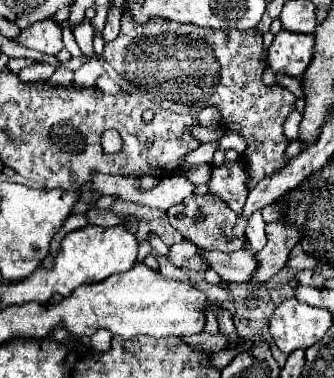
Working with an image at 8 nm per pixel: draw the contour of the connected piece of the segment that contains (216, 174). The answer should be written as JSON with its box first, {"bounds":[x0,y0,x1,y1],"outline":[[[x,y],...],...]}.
{"bounds":[208,161,246,237],"outline":[[[224,161],[222,165],[212,169],[212,177],[208,181],[208,195],[214,199],[224,201],[234,213],[238,213],[238,223],[236,223],[236,233],[238,237],[244,237],[244,227],[246,221],[240,219],[242,205],[246,201],[246,171],[244,171],[244,161]]]}

